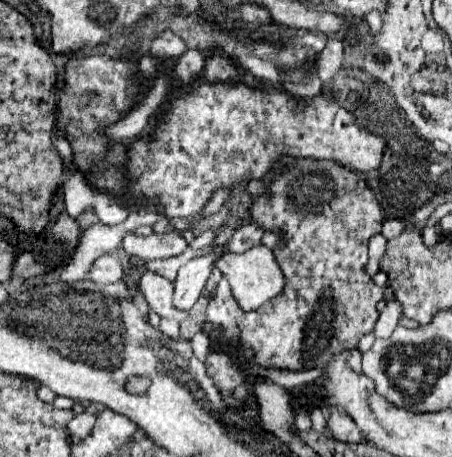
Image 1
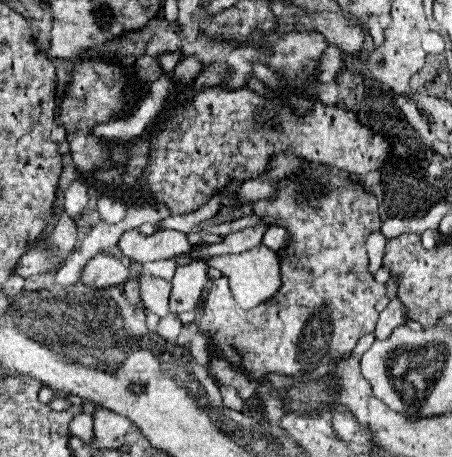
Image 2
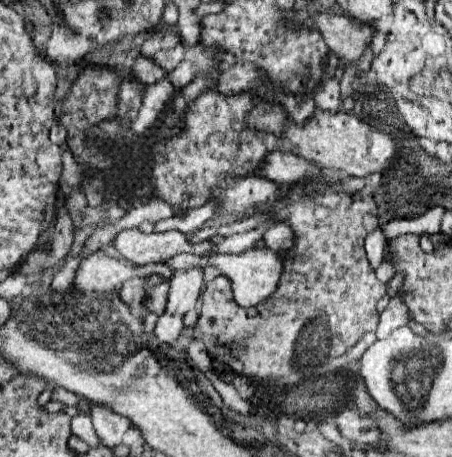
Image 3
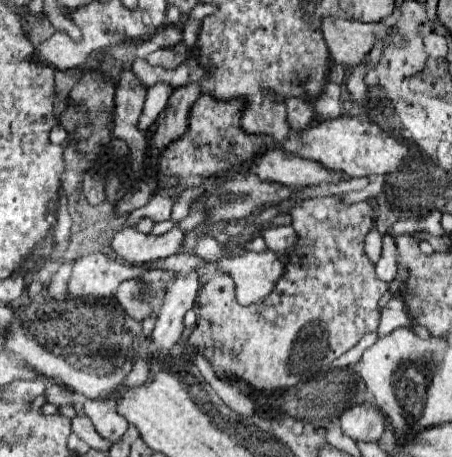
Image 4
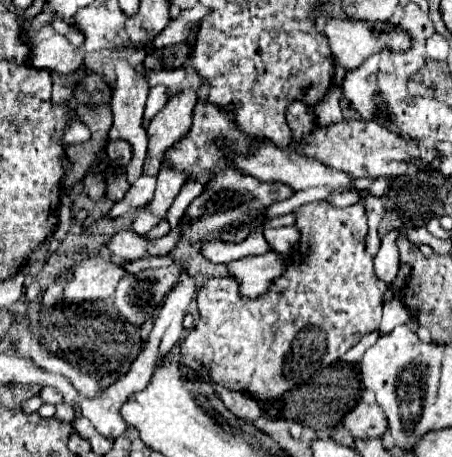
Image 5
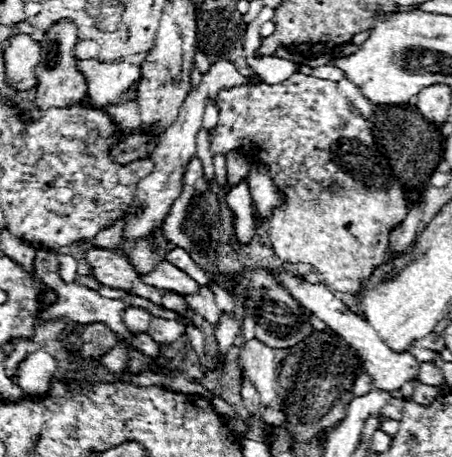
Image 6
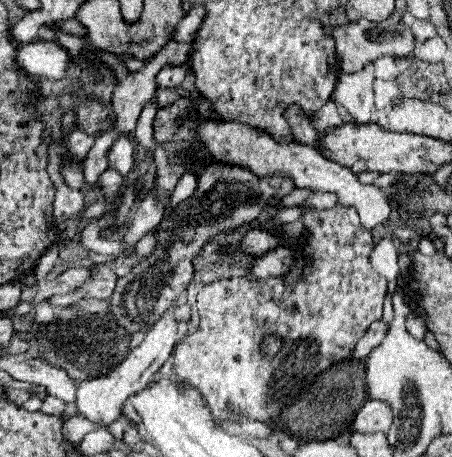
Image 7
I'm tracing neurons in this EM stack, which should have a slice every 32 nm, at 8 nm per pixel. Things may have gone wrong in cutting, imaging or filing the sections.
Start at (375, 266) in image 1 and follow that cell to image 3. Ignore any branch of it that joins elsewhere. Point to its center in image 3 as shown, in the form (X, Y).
(375, 243)

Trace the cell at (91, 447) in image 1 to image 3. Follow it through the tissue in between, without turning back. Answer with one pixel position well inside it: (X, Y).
(110, 427)

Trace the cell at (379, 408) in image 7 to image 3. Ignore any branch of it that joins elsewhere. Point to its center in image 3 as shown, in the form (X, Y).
(363, 430)

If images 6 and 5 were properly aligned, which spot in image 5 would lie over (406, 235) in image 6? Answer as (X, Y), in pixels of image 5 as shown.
(241, 411)

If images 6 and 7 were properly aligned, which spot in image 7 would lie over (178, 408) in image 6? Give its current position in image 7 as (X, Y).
(40, 211)

